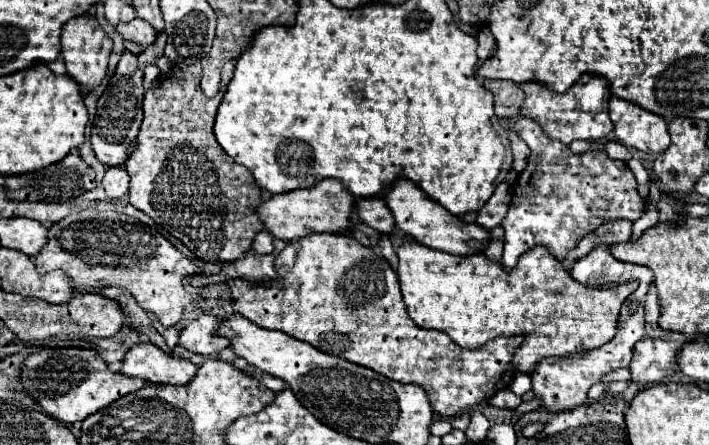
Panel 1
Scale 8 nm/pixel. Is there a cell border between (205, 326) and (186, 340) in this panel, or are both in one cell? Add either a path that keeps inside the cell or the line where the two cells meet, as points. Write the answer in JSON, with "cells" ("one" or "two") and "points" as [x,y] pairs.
{"cells":"one","points":[[197,335]]}

